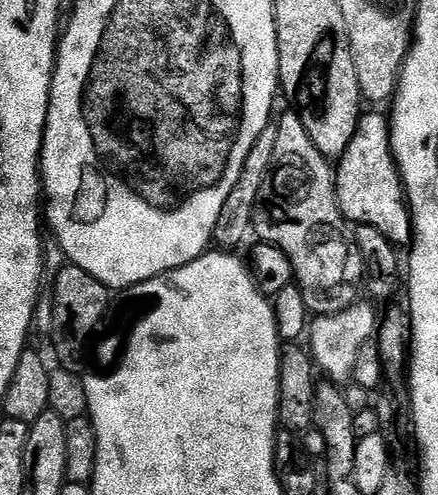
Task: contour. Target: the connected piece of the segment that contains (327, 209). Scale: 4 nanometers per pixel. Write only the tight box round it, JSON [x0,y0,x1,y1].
[252,110,362,316]

